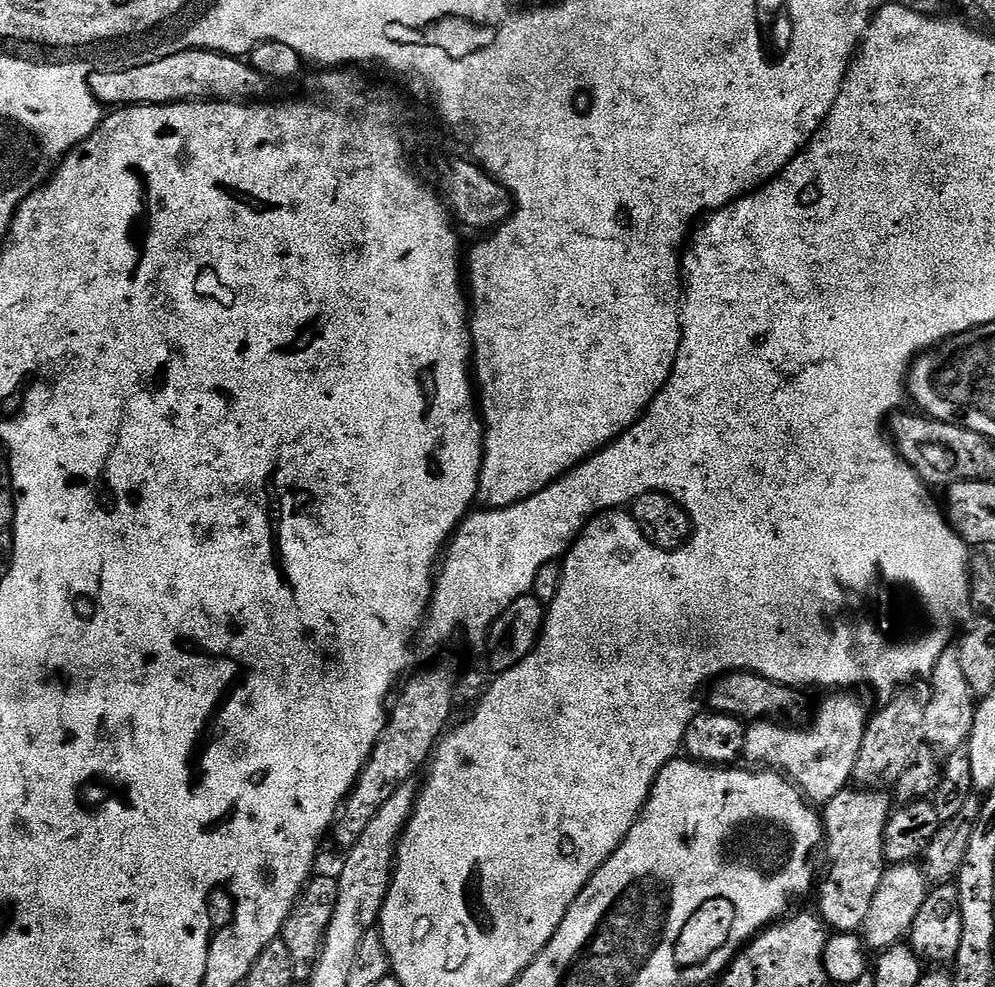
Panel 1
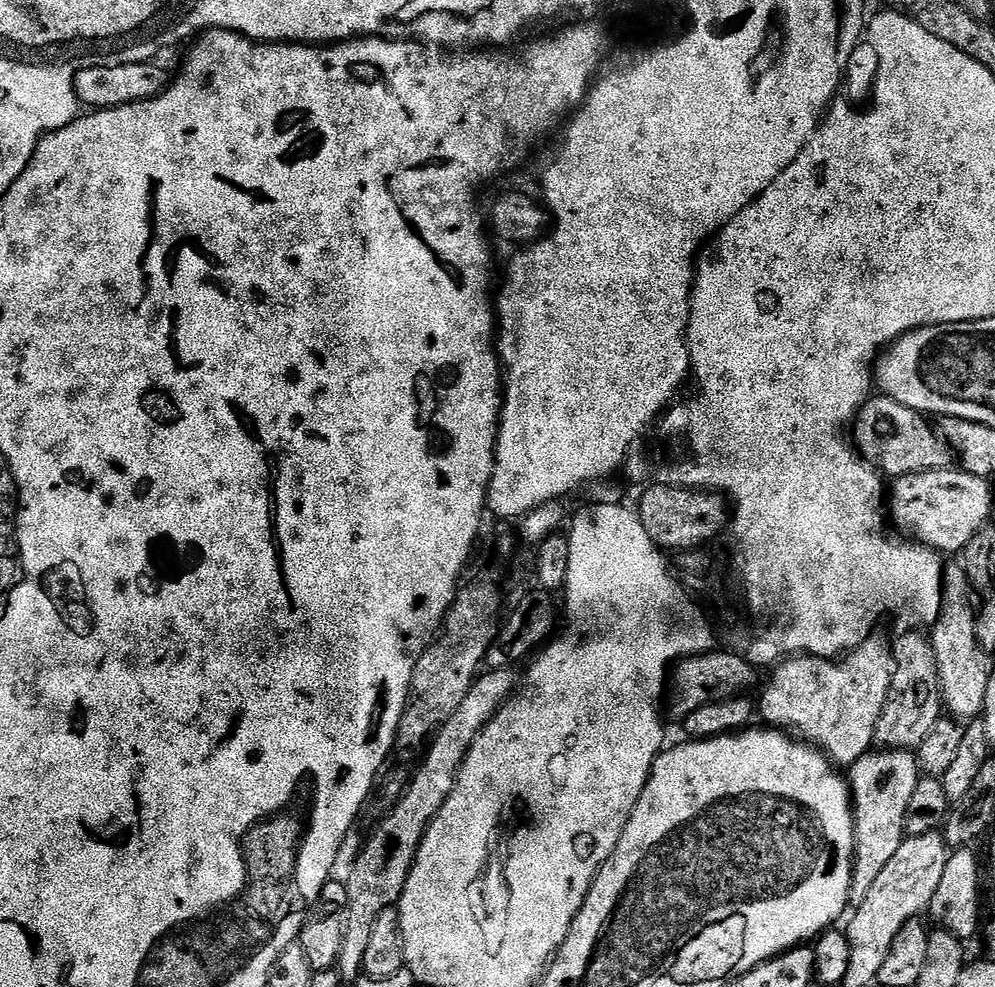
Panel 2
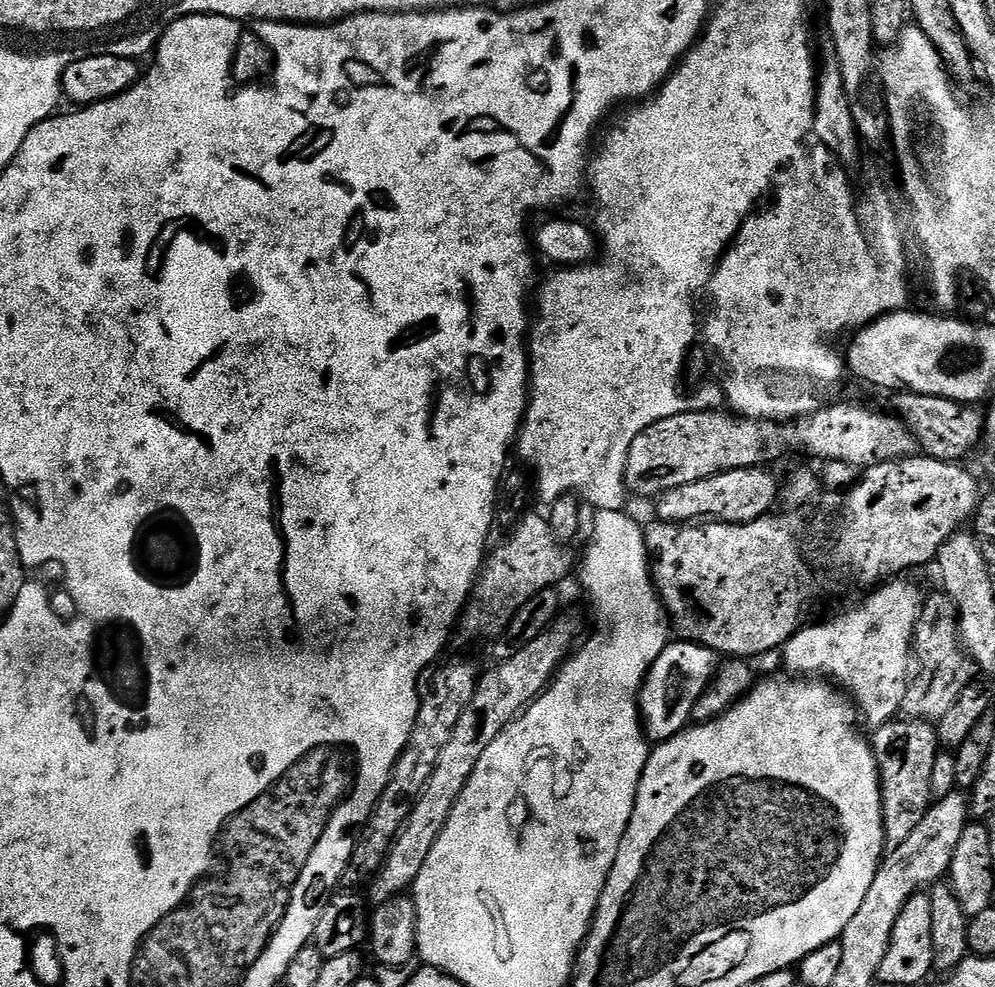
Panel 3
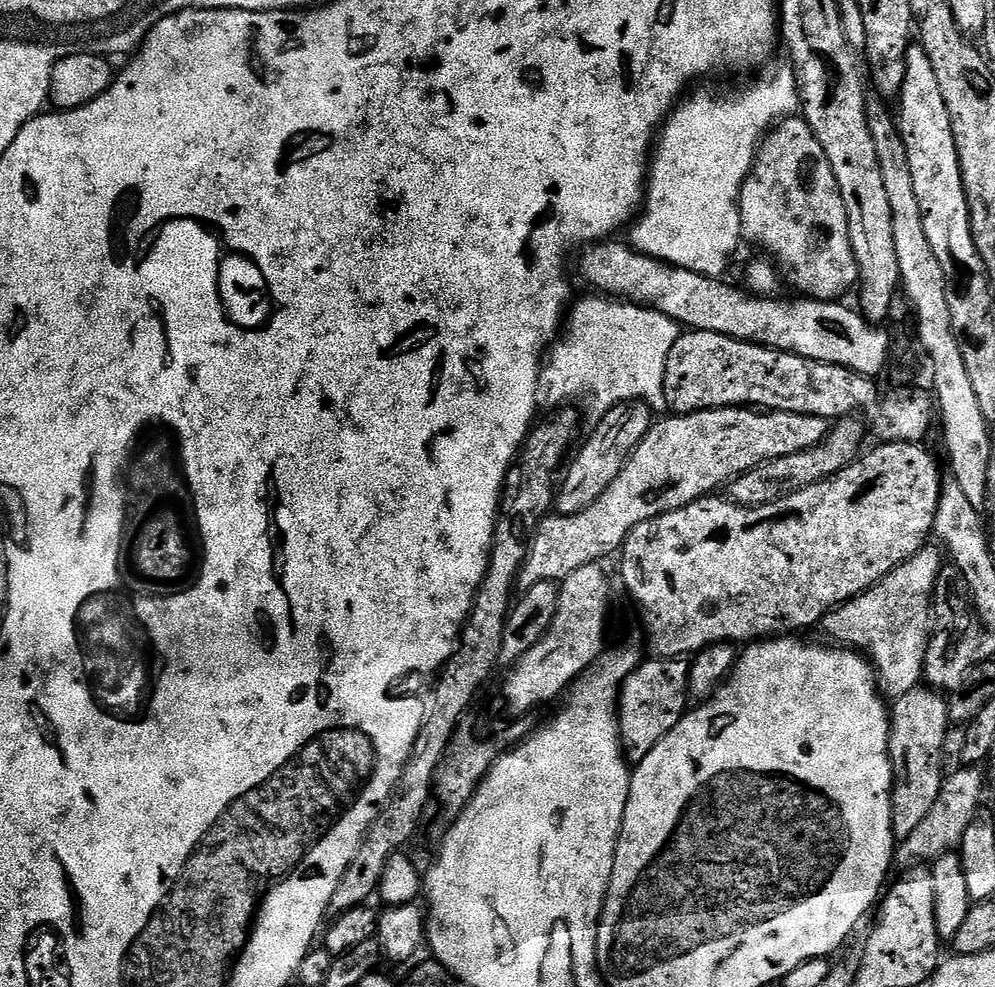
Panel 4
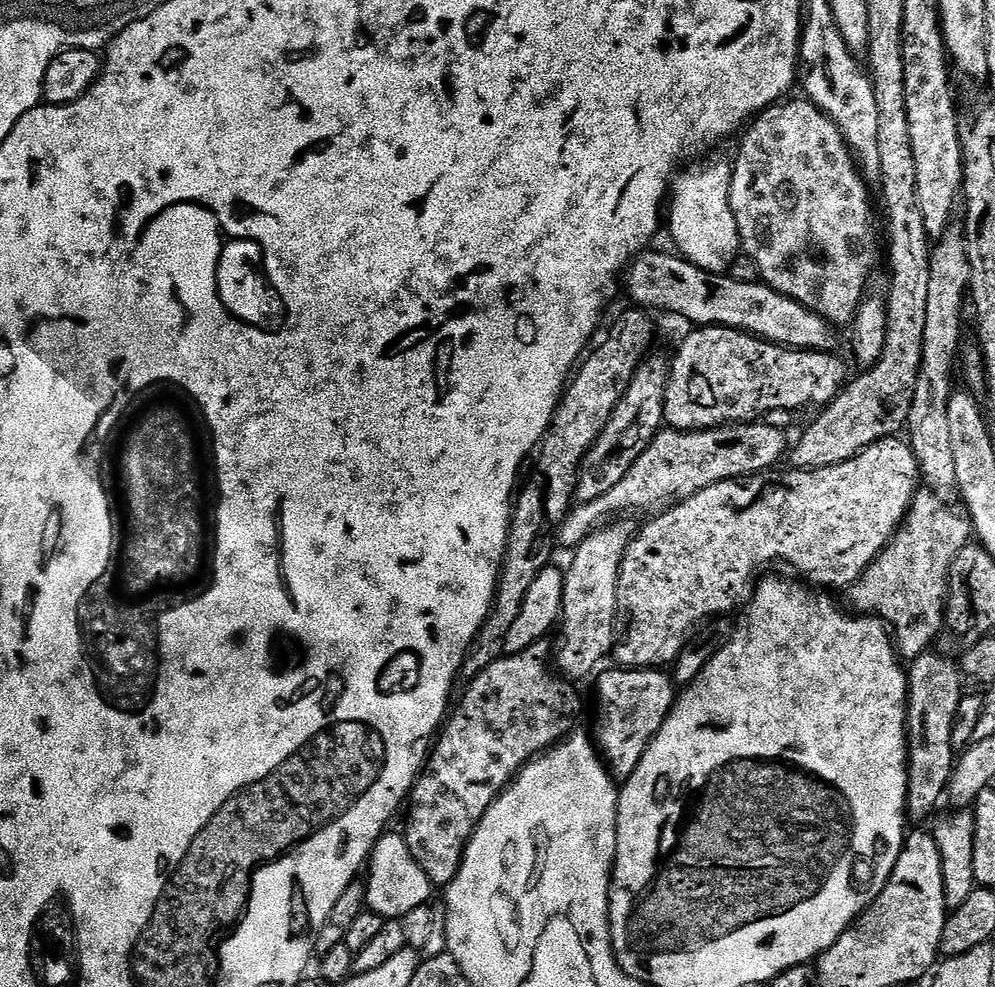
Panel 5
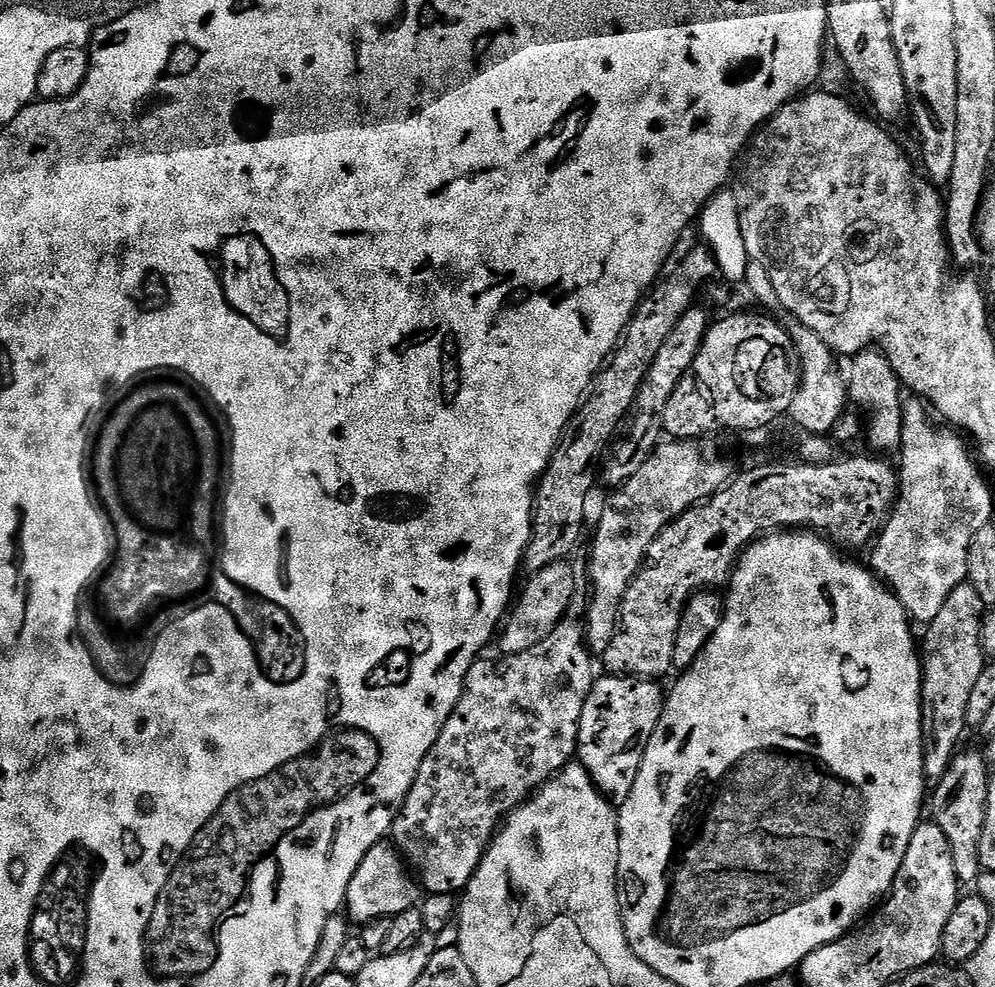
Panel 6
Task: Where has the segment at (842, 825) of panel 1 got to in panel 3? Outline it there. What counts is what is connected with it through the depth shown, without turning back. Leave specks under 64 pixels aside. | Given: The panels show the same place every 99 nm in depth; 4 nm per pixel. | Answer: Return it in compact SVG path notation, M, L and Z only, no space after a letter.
M893 718L871 733L872 752L880 772L880 797L884 811L884 839L895 846L906 840L933 803L931 775L938 753L936 729L927 720Z

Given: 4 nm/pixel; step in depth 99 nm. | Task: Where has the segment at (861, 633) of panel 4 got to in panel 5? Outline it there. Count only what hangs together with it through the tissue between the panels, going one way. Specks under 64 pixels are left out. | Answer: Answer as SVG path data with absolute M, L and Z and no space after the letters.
M917 491L912 508L896 535L854 585L856 604L860 607L857 609L864 614L875 614L890 625L893 633L901 632L916 654L923 653L927 644L934 643L936 635L944 628L944 604L949 603L951 563L960 557L961 550L974 536L972 521L963 511L960 513L947 508L944 505L947 503L935 491L924 491Z

